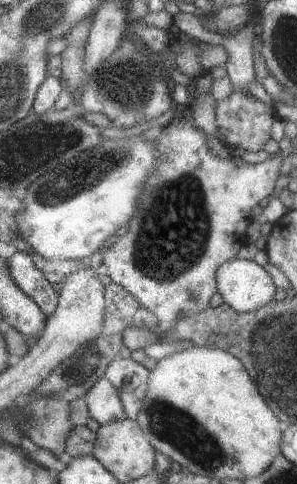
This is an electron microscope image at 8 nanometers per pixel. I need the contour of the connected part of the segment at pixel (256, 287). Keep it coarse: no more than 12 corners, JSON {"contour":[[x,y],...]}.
{"contour":[[237,256],[216,285],[238,313],[268,305],[277,288],[264,266]]}

